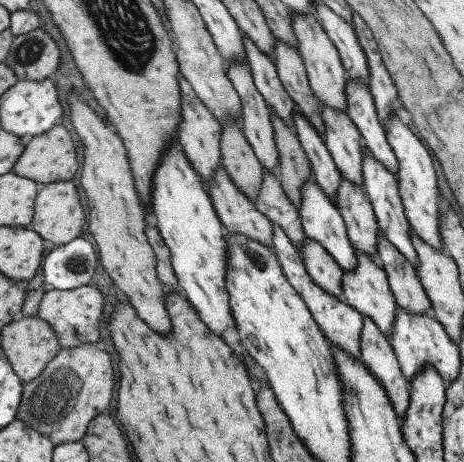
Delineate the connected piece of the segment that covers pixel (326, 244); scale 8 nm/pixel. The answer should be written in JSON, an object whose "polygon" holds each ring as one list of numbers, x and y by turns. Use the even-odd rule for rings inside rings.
{"polygon":[[313,176,308,181,305,181,302,186,302,201,298,213,300,214,304,234,307,237,319,242,344,271,356,269,357,257,354,251,355,248,349,240,340,210,333,204,329,196,323,192,320,184]]}

